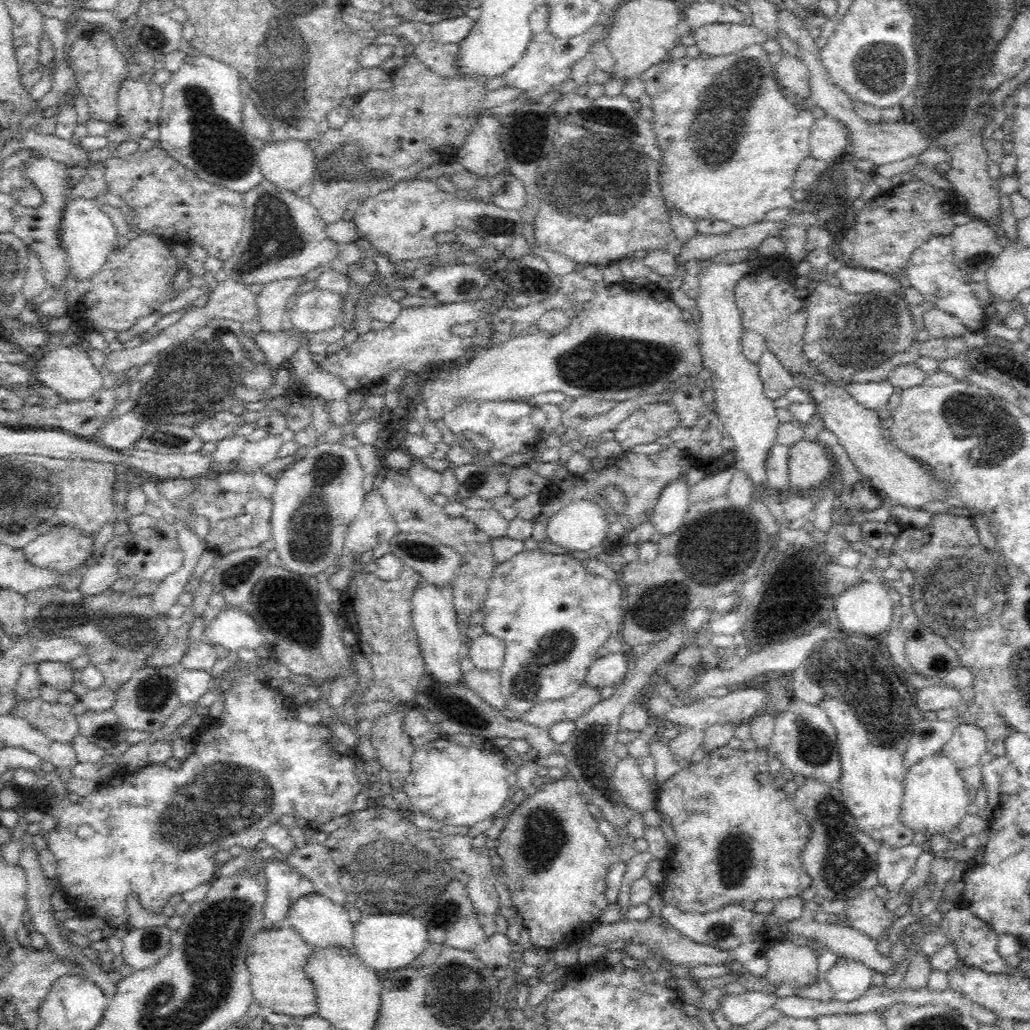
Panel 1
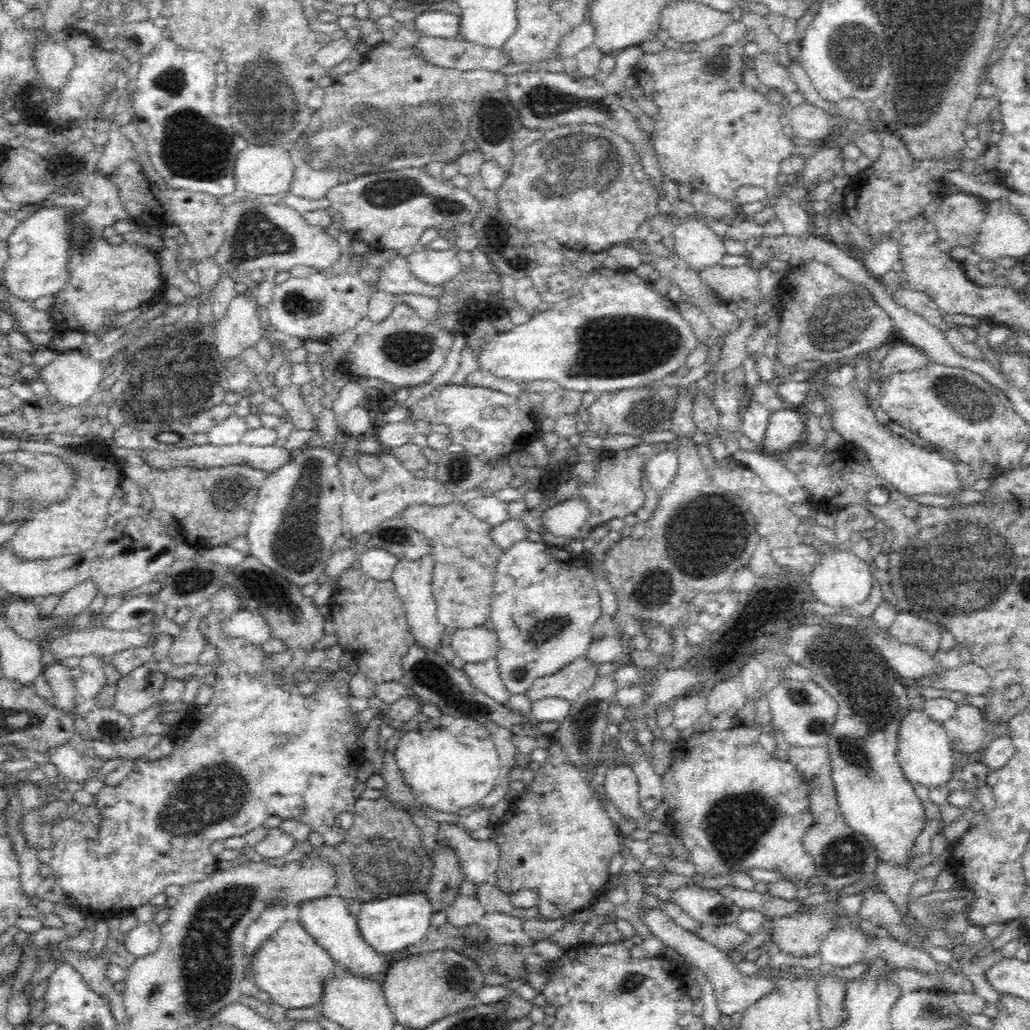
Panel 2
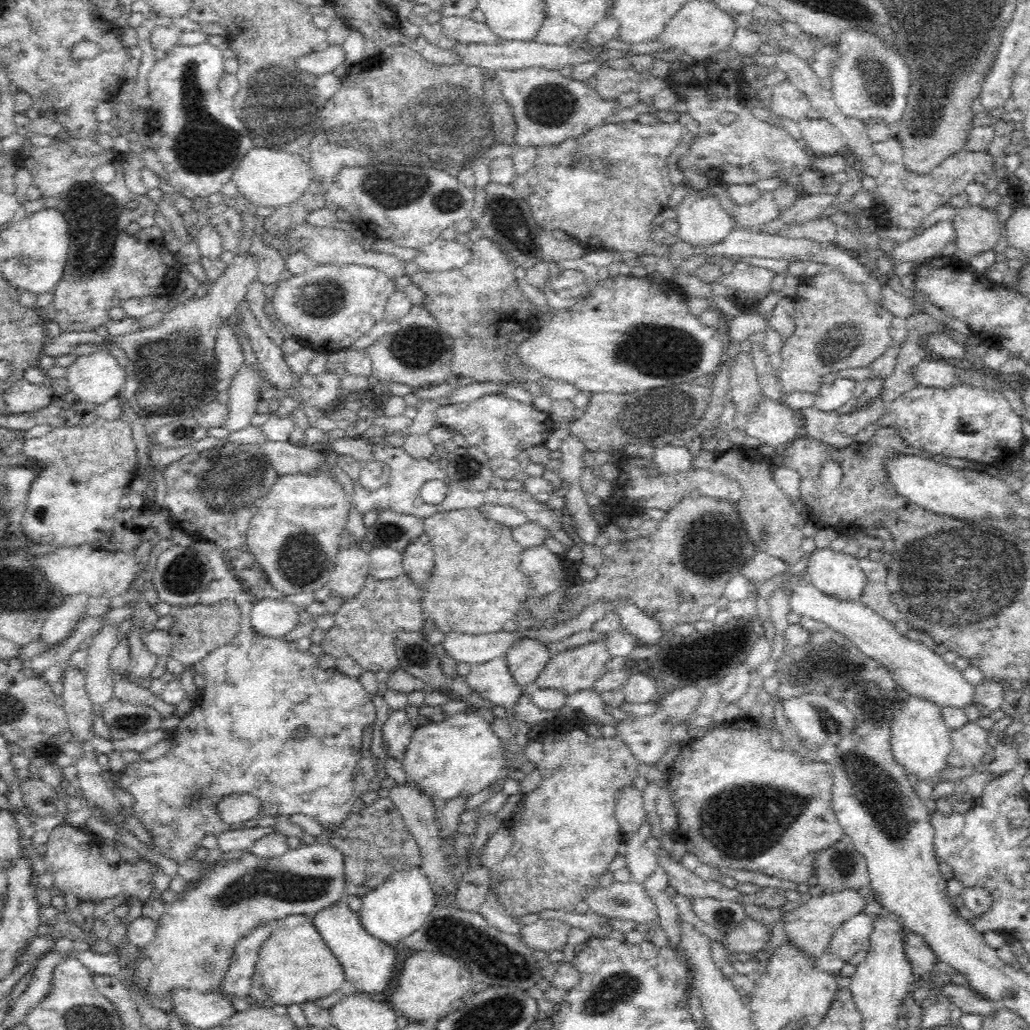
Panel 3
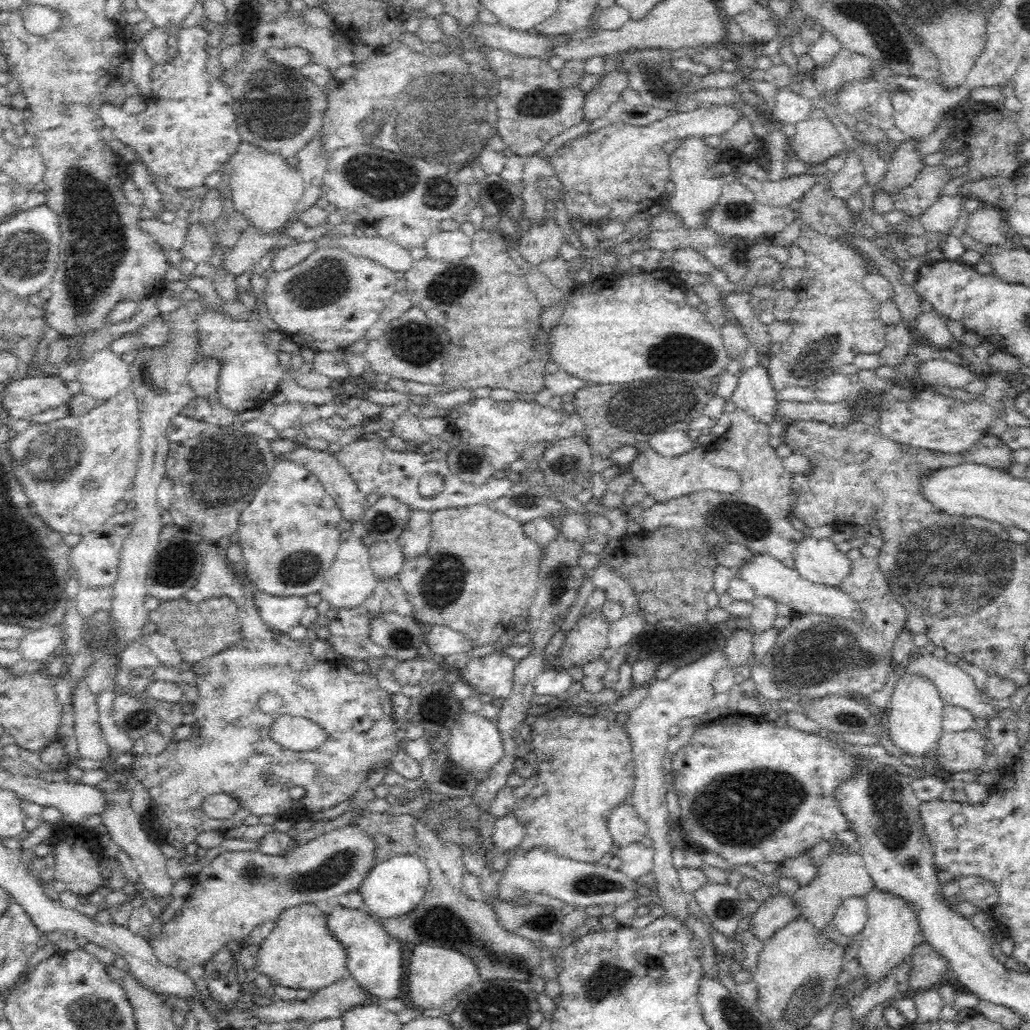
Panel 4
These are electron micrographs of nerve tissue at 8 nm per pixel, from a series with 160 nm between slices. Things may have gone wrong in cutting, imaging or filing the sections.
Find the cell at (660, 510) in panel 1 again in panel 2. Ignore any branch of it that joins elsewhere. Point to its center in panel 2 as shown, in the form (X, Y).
(660, 473)

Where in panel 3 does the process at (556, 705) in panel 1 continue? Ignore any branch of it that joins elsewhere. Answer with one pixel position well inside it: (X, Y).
(575, 670)

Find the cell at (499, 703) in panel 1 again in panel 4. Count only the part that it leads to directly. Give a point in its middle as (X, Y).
(493, 674)

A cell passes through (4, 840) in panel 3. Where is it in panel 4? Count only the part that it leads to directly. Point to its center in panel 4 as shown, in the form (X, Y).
(6, 815)

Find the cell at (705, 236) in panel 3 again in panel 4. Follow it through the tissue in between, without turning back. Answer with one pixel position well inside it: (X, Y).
(694, 192)

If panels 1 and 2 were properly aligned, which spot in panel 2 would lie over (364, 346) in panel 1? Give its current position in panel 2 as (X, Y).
(351, 343)

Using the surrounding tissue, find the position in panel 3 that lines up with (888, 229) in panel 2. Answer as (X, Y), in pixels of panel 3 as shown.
(903, 244)

